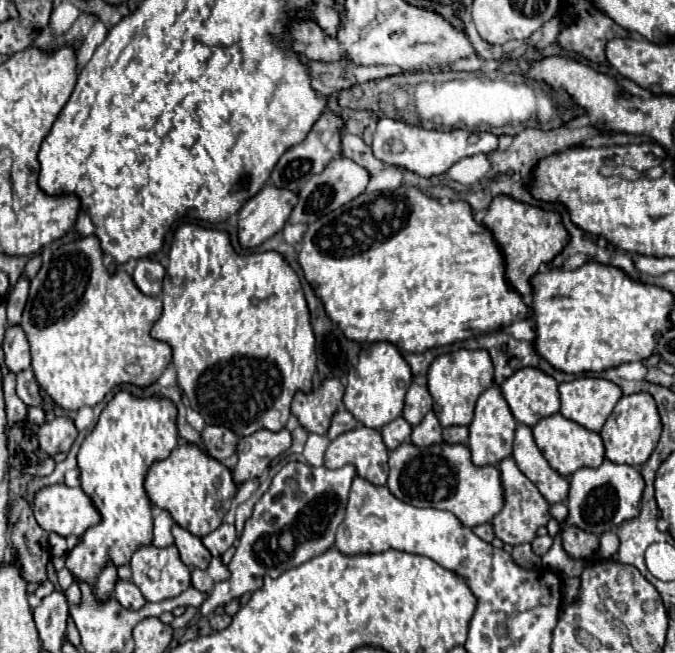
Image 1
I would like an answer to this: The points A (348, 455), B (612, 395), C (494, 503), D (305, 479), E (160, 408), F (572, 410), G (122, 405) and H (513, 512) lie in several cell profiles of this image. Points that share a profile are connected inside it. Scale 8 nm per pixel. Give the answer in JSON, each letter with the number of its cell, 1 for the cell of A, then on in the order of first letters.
{"A":1,"B":2,"C":3,"D":4,"E":5,"F":2,"G":5,"H":6}

